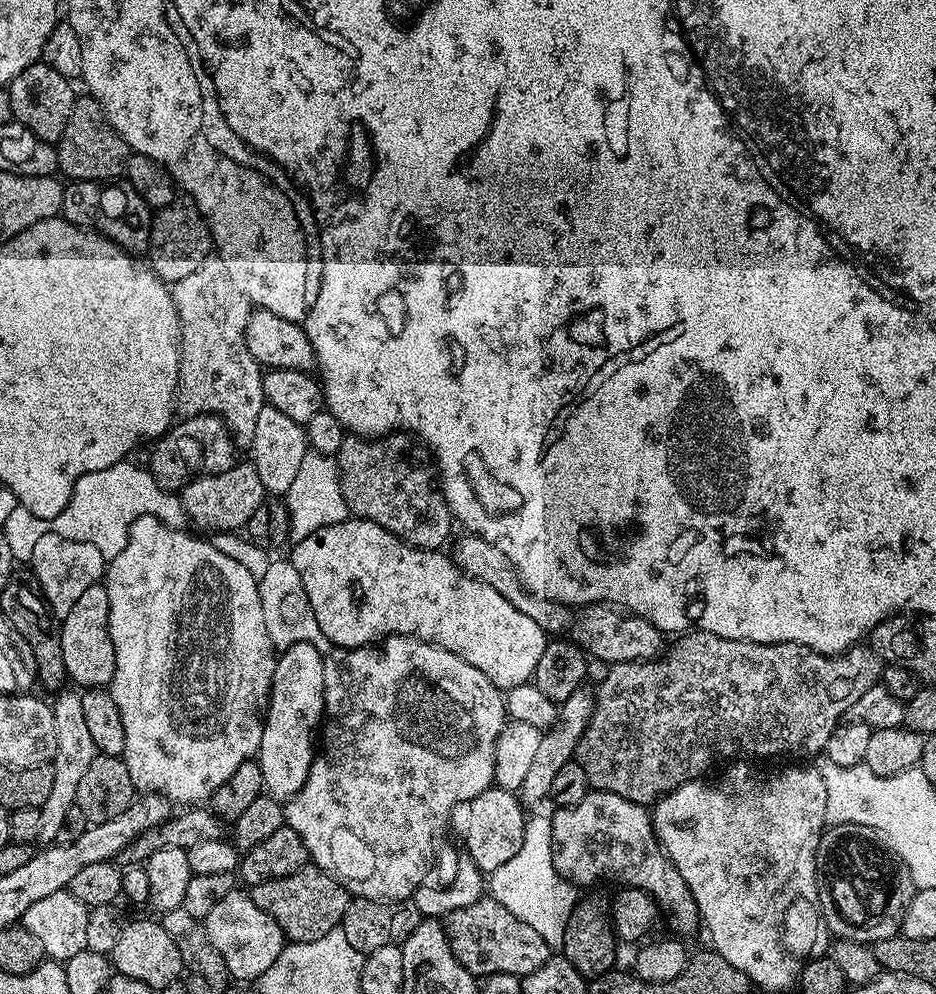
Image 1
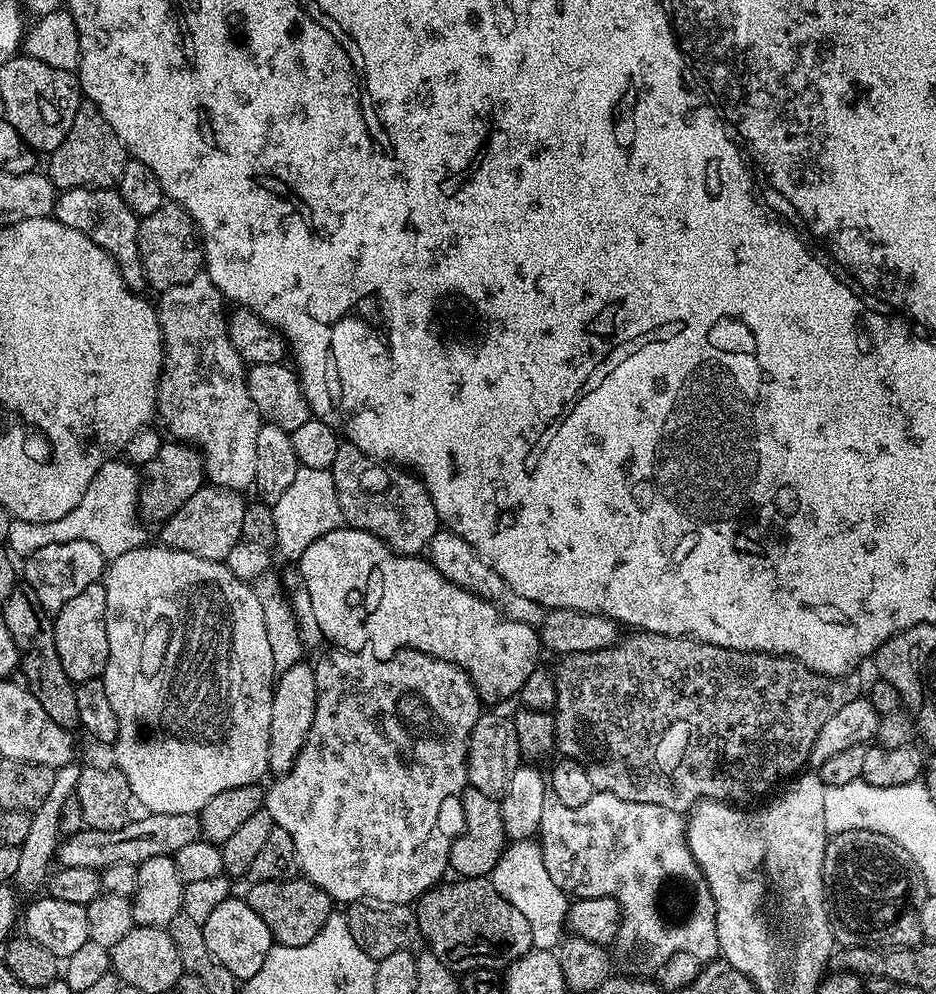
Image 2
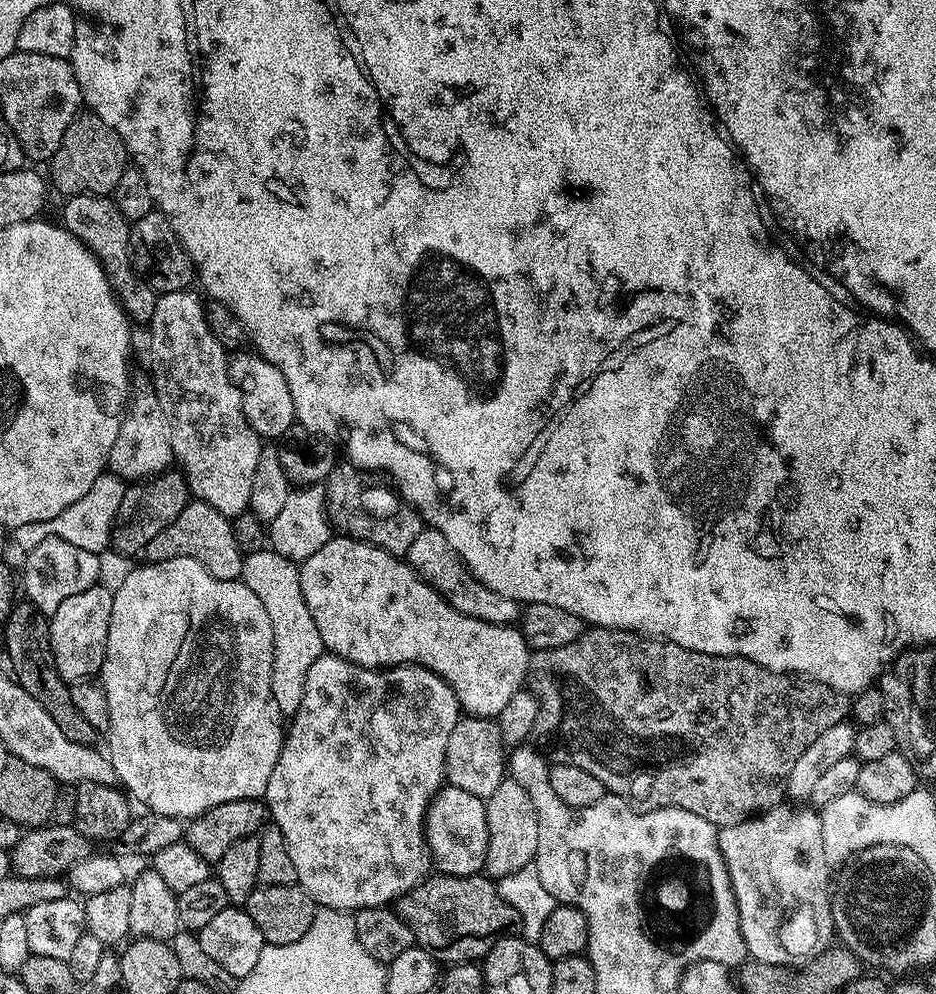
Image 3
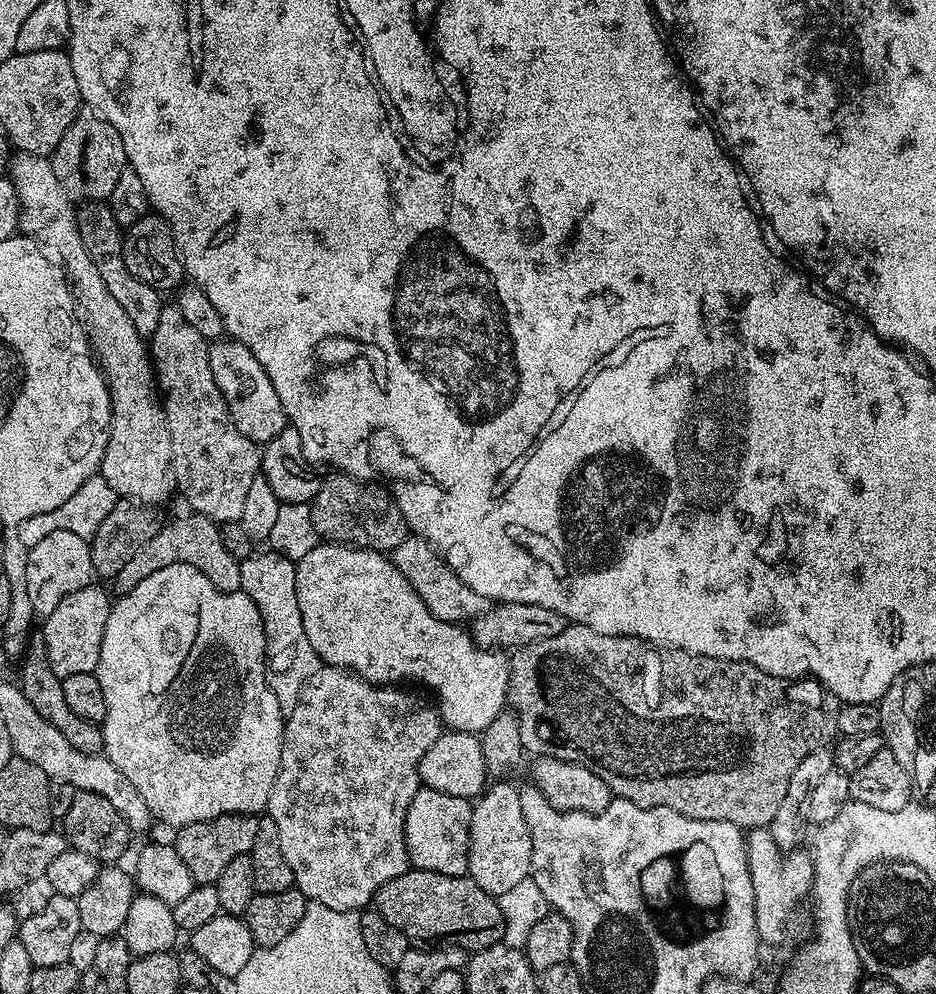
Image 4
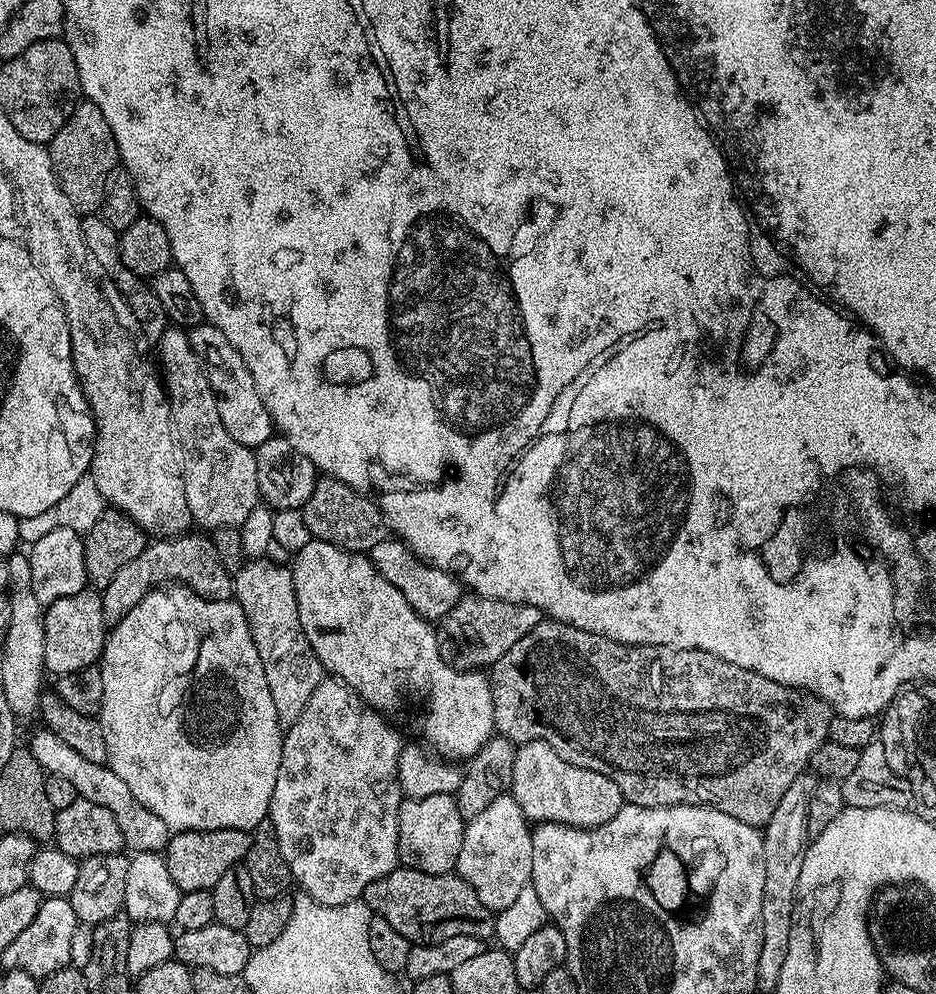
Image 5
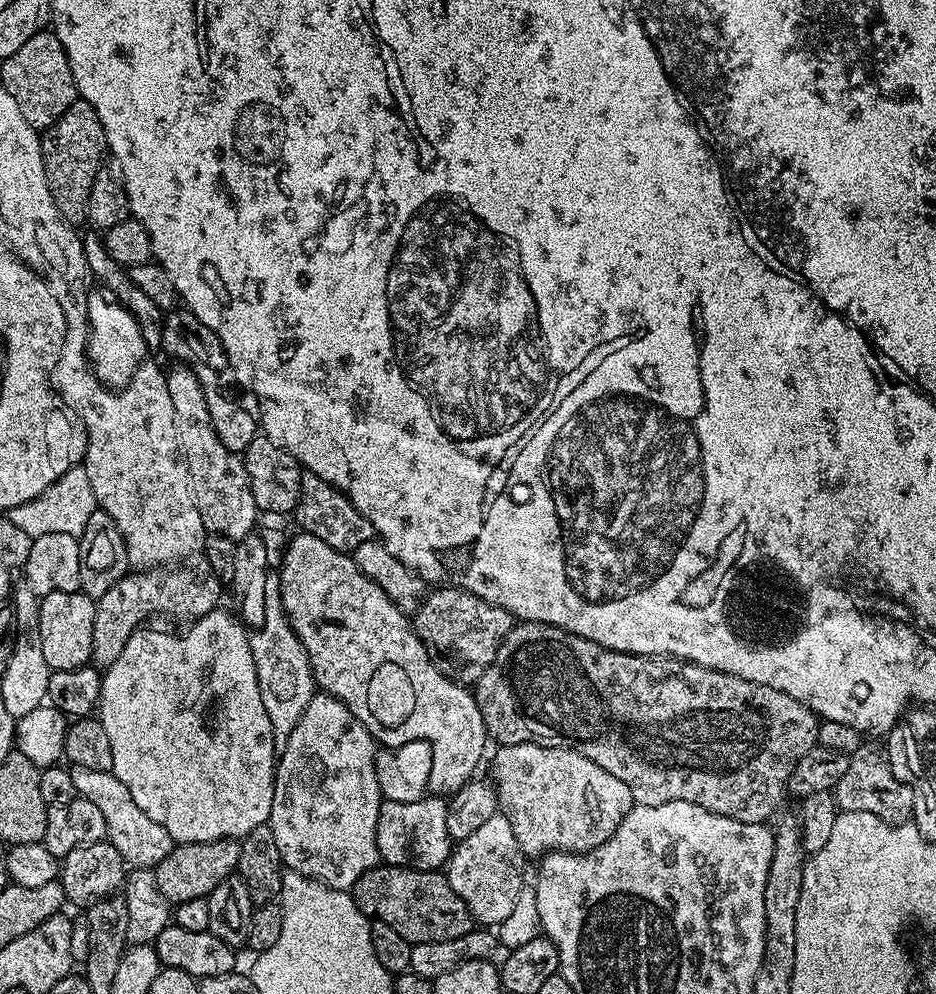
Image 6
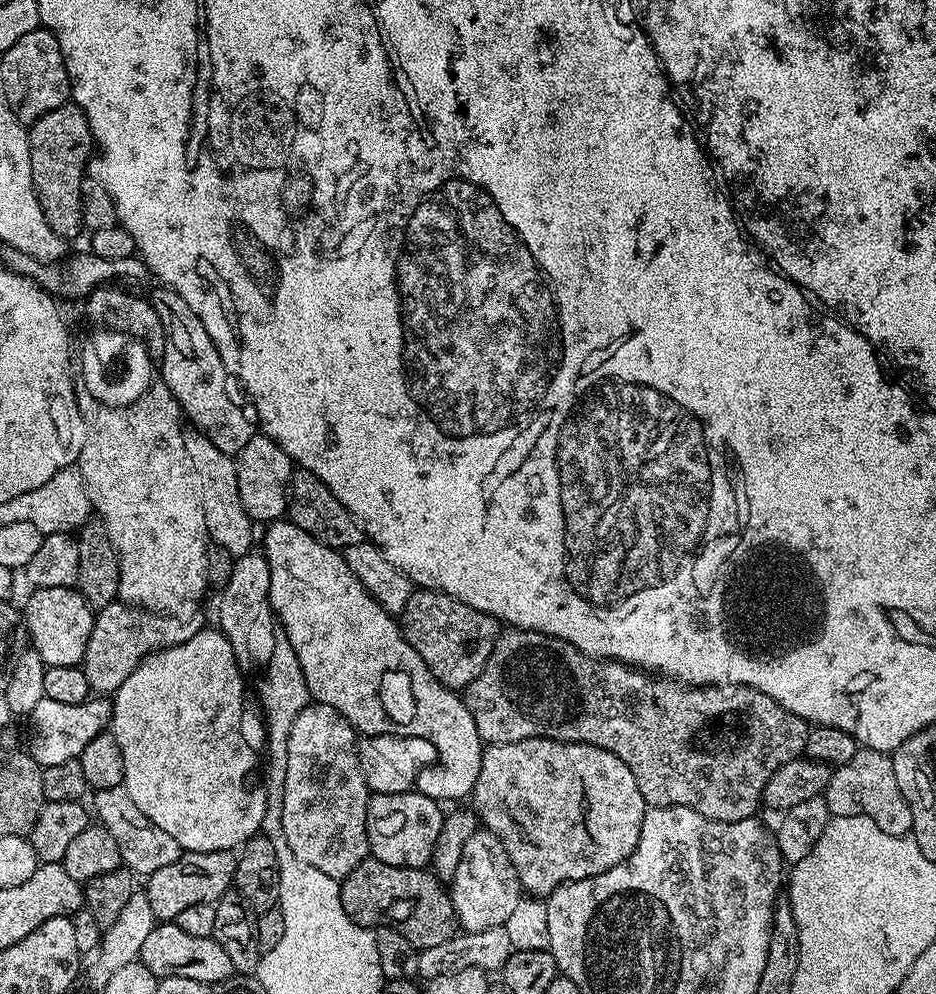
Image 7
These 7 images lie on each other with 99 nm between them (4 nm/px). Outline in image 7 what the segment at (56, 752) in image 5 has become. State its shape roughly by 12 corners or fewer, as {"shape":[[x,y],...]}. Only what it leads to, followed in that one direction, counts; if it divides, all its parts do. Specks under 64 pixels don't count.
{"shape":[[123,786],[99,789],[95,819],[123,867],[147,878],[182,850]]}

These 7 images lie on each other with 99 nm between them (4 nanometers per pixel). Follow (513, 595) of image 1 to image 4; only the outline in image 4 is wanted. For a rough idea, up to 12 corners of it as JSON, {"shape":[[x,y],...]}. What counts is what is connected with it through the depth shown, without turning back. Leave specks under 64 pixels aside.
{"shape":[[409,534],[392,565],[434,618],[470,622],[490,606],[427,540]]}

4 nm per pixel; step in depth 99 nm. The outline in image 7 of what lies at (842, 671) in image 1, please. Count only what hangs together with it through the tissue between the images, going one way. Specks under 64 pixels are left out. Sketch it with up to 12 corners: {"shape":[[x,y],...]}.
{"shape":[[505,627],[485,745],[608,750],[645,805],[751,820],[807,720]]}

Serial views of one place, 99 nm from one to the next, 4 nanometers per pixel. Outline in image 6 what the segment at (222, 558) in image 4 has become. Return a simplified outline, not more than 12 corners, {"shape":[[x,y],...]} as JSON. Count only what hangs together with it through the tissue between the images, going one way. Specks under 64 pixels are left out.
{"shape":[[207,562],[133,571],[96,601],[101,670],[159,612],[201,620],[221,607]]}

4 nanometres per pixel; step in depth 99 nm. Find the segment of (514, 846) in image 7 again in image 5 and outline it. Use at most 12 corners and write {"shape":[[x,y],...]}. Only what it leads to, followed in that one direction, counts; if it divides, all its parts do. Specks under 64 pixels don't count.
{"shape":[[550,745],[517,747],[510,794],[529,822],[602,826],[626,803]]}

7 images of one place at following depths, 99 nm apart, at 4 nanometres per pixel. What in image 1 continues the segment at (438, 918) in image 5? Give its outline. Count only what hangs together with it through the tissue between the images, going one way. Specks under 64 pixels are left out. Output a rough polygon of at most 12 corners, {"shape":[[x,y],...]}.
{"shape":[[491,898],[448,913],[456,961],[477,978],[523,978],[550,957],[522,918]]}

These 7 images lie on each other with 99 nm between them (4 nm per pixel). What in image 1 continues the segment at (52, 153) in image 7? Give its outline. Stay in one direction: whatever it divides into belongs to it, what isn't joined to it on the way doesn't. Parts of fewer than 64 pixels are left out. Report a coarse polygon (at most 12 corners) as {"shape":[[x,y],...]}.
{"shape":[[77,95],[56,149],[73,180],[125,175],[130,149],[93,96]]}

